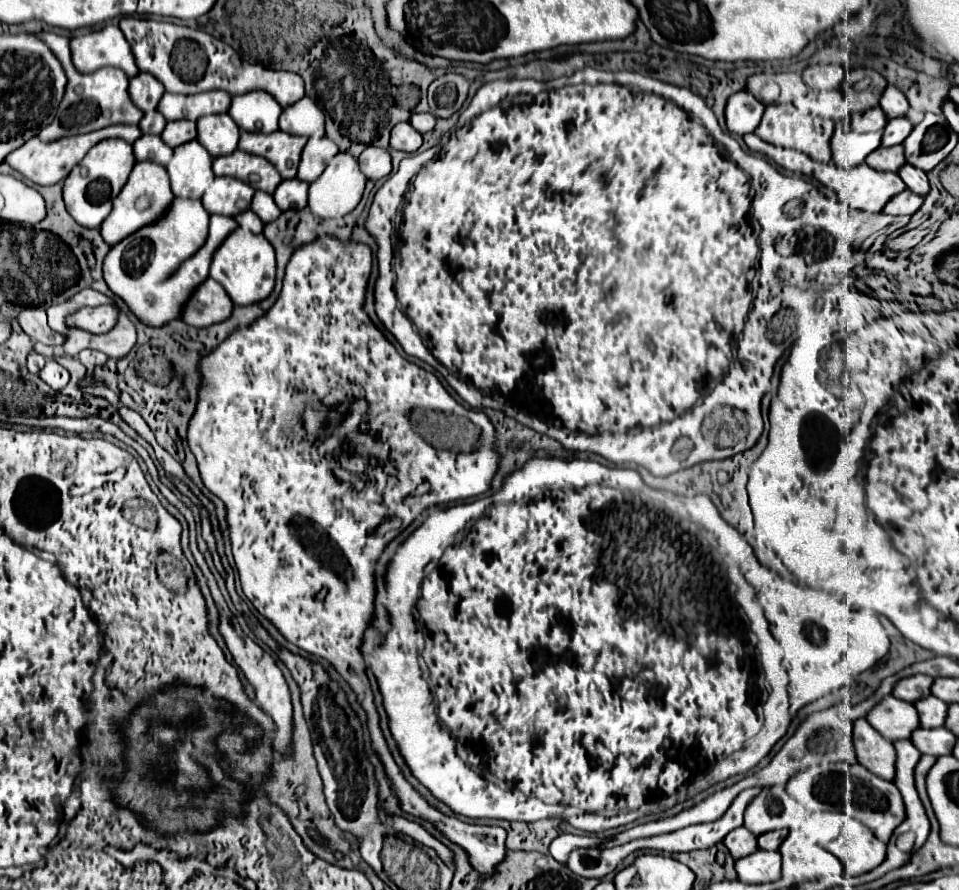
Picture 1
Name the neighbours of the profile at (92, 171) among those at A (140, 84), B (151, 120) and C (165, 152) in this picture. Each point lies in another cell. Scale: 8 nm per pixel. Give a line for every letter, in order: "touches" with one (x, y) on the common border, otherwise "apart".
A: apart
B: apart
C: touches (133, 153)

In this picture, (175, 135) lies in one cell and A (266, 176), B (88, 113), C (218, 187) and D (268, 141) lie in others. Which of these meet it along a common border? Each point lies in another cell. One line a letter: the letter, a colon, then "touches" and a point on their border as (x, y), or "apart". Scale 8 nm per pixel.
A: apart
B: apart
C: apart
D: apart

